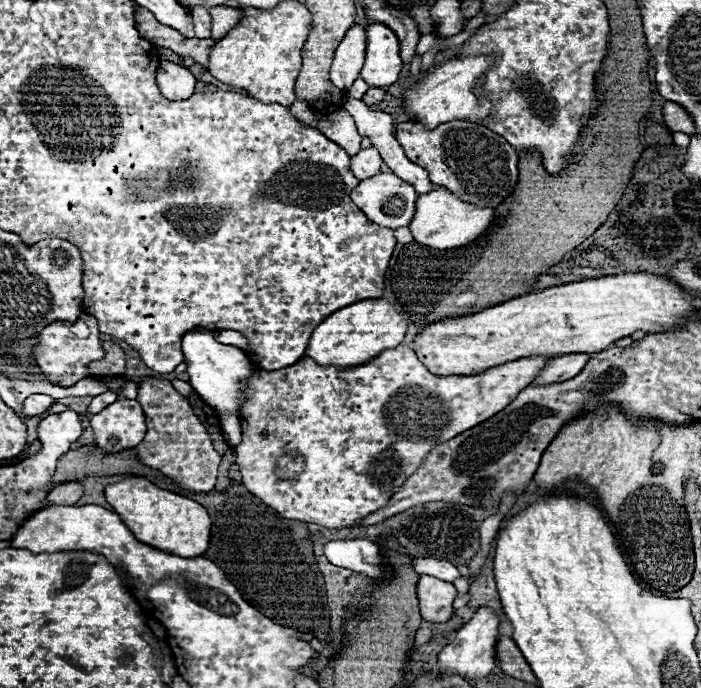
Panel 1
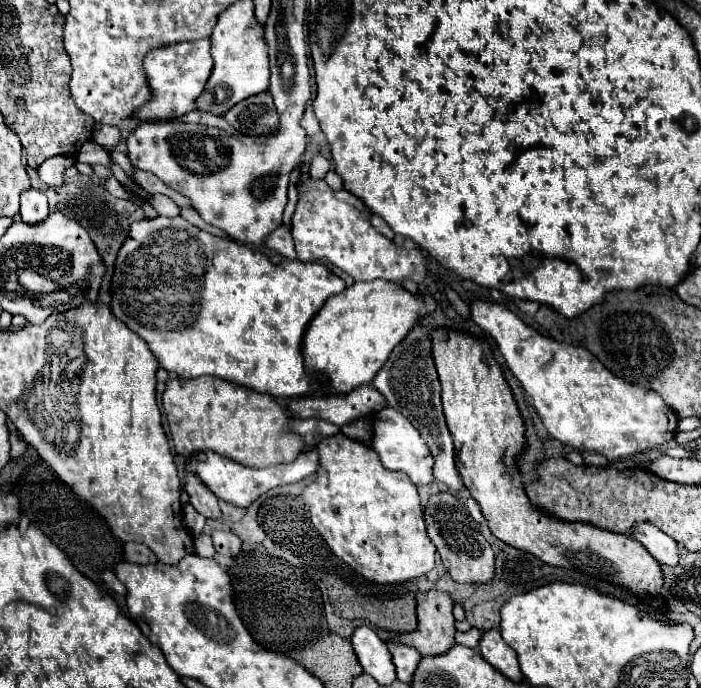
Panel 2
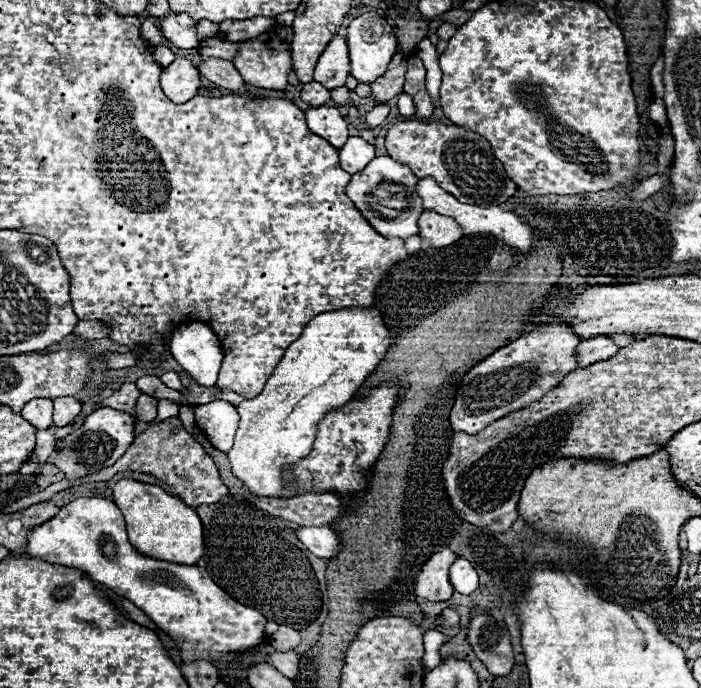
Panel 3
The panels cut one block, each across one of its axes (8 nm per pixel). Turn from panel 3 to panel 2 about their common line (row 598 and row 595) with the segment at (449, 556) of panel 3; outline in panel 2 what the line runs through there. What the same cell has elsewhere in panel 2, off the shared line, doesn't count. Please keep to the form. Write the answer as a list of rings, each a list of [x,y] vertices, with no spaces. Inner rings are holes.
[[[426,592],[424,598],[418,600],[418,628],[414,632],[392,634],[392,642],[418,648],[420,658],[438,656],[438,654],[448,652],[454,646],[454,634],[456,634],[452,606],[454,606],[454,602],[446,592]]]

